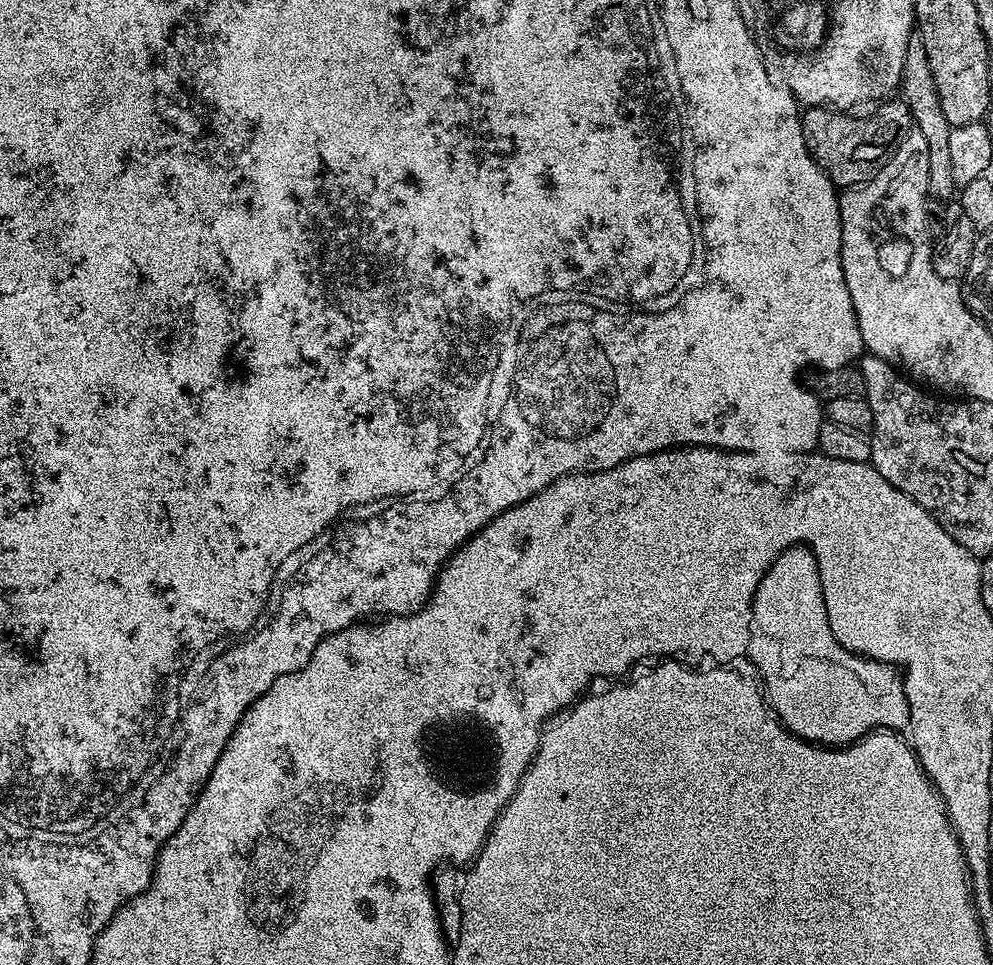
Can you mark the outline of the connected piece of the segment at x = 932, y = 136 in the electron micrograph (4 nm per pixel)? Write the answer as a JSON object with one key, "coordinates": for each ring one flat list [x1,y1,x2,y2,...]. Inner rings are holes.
{"coordinates":[[913,34,906,46,906,60,902,62,902,78,899,95,908,107,914,127,926,138,930,146,930,178,928,195,933,201,953,199,958,185,954,182,954,173,950,167,950,122,942,111,942,102,938,102,938,86,934,86,934,74,930,74,930,58,926,58,926,46,919,34],[953,191,953,192,952,192]]}

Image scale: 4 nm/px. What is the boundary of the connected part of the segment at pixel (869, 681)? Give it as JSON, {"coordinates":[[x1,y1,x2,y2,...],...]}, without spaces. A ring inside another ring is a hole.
{"coordinates":[[795,540,791,546,786,546,773,556,773,560,765,567,764,572,759,572,759,580,756,582,756,588,752,588,752,595,749,596,749,617,748,617,748,636,746,638,746,650,743,659,748,663,748,672,750,672,751,680,770,680,770,692,772,698,776,702,776,706,780,708,782,716,788,720,785,731,799,744,806,744,812,748,812,738,820,738,820,740,830,740,830,742,844,742,850,740,854,736,870,736,876,734,884,724,888,726,900,726,904,728,904,733,910,737,912,724,910,721,911,707,909,705,908,696,908,664,901,660,891,659,890,662,882,662,873,656,865,656,863,652,852,652,846,646,842,646,842,642,838,642,838,638,834,638,834,630,830,628,828,615,826,614,826,588,822,583,822,574,820,572,819,557,815,555,815,549,809,541]]}

